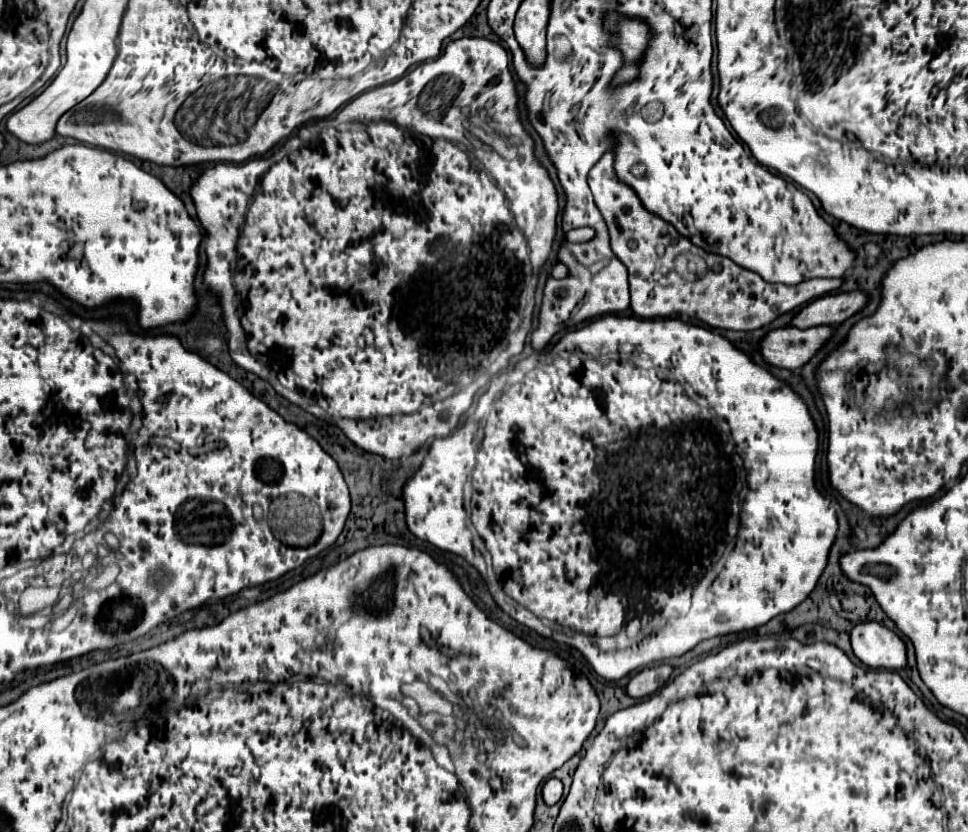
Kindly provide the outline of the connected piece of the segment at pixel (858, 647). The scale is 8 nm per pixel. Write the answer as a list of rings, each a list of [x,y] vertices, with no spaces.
[[[861,622],[851,630],[853,654],[869,668],[901,670],[907,664],[903,640],[879,622]]]

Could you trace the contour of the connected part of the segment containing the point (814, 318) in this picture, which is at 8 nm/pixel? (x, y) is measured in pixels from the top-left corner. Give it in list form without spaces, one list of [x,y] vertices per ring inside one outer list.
[[[863,290],[827,294],[825,298],[817,298],[815,302],[803,306],[803,310],[793,318],[793,326],[813,328],[821,324],[841,324],[863,310],[867,302],[869,296]]]

